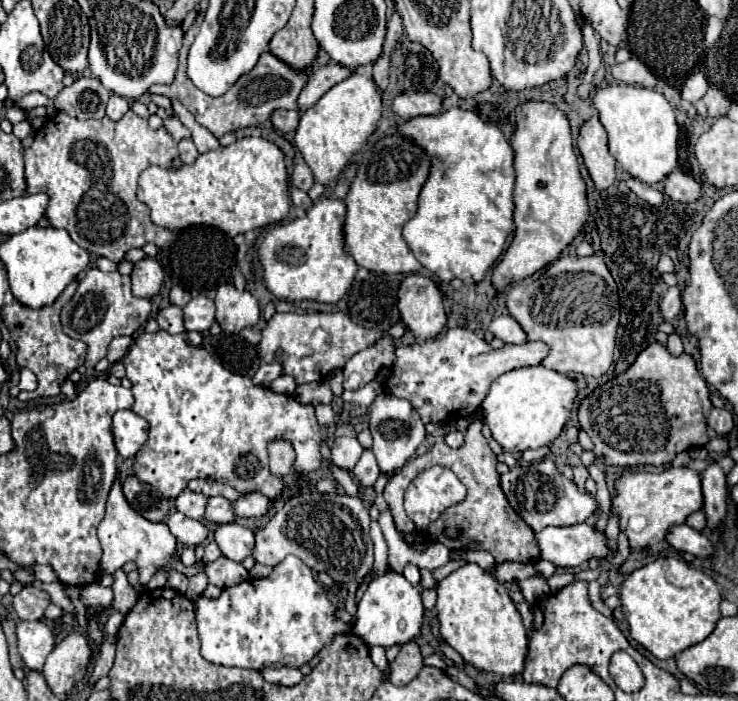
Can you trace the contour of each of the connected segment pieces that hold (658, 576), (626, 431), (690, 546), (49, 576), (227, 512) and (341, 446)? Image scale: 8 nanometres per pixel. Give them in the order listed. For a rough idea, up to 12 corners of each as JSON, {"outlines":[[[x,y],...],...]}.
{"outlines":[[[660,557],[626,577],[622,613],[656,659],[704,641],[722,595]],[[646,347],[578,407],[604,465],[712,439],[690,355]],[[688,525],[674,527],[666,541],[700,559],[714,557],[712,541]],[[34,565],[32,573],[42,583],[56,581],[54,571],[46,565]],[[210,497],[206,519],[214,523],[236,523],[232,503]],[[352,437],[334,439],[332,461],[352,471],[364,447]]]}

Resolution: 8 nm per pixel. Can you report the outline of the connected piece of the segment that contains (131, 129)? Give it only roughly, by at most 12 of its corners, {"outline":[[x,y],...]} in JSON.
{"outline":[[58,111],[24,151],[26,193],[90,255],[174,233],[136,199],[176,139],[128,111]]}

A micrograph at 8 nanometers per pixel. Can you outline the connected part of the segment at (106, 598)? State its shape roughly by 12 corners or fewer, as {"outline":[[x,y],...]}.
{"outline":[[104,587],[84,590],[80,600],[84,605],[110,607],[114,593]]}

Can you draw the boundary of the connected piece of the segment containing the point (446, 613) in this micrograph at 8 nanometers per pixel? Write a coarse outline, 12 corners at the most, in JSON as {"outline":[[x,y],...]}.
{"outline":[[474,563],[440,583],[440,635],[468,665],[524,671],[506,587]]}

